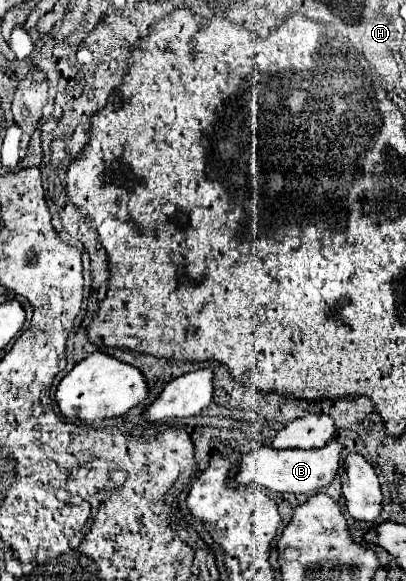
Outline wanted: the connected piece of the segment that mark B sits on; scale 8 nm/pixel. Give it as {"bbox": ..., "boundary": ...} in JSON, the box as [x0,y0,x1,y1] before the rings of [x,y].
{"bbox":[234,439,342,493],"boundary":[[[336,439],[330,441],[330,445],[324,445],[322,449],[314,449],[314,451],[304,451],[304,449],[278,451],[278,449],[262,445],[256,451],[246,453],[242,457],[242,463],[240,463],[240,469],[234,477],[234,481],[238,485],[248,485],[248,487],[252,487],[252,483],[256,483],[270,491],[312,493],[312,491],[318,491],[318,489],[330,485],[330,481],[336,475],[338,463],[340,463],[340,451],[342,451],[342,445]]]}

